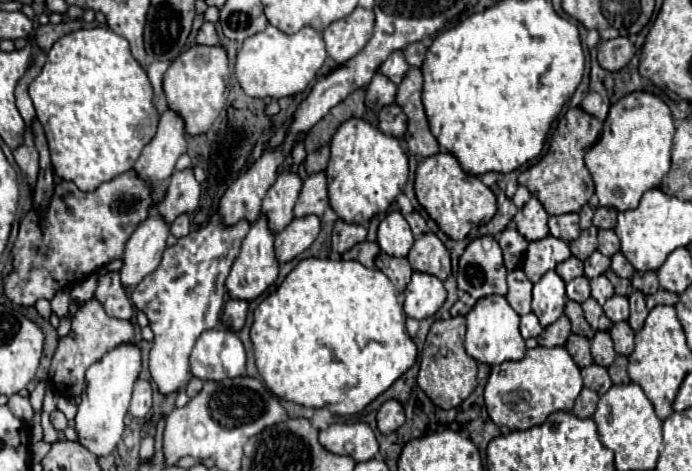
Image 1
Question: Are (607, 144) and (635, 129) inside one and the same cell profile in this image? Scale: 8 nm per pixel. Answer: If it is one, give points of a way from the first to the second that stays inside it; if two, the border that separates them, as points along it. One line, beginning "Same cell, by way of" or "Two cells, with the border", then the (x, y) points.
Same cell, by way of (627, 147)

